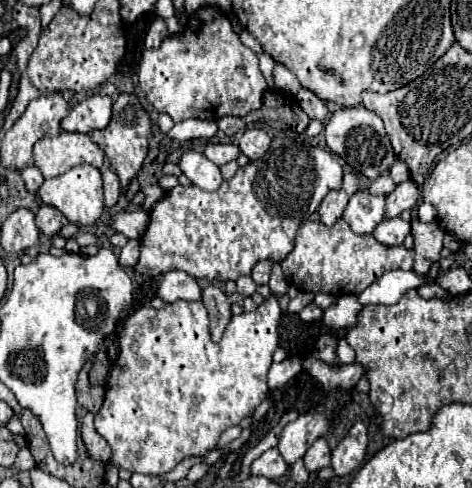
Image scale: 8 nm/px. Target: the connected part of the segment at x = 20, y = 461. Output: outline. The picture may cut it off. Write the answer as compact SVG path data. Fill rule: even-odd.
M23 447L23 449L19 451L19 455L17 455L17 459L15 459L15 467L21 469L21 471L29 471L29 469L35 467L35 461L33 461L33 457L31 457L31 453L29 453L27 447Z

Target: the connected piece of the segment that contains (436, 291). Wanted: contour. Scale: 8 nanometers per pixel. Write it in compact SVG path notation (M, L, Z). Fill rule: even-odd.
M425 283L417 289L417 293L425 299L449 299L449 293L445 293L445 289L437 283Z

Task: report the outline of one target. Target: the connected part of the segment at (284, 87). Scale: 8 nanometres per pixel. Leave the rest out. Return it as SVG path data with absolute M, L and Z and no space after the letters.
M275 63L273 79L275 79L275 87L279 91L285 91L287 95L297 95L297 91L301 89L301 83L297 81L297 77L283 63Z

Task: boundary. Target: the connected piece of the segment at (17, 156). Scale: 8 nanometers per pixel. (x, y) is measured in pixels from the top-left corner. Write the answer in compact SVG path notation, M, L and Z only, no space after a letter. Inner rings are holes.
M43 93L43 95L35 97L27 105L25 113L5 133L3 145L1 145L1 165L3 167L15 167L15 169L23 169L27 165L33 165L33 145L35 145L35 141L39 141L45 135L49 135L49 137L59 135L61 133L59 123L65 115L69 115L69 111L71 111L71 103L61 93Z

